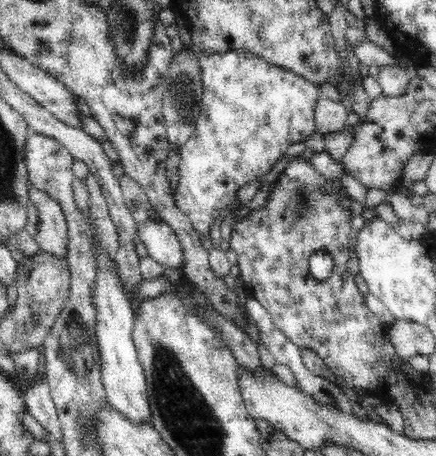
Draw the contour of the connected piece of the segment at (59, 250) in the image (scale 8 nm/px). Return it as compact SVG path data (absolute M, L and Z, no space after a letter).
M31 186L29 190L25 231L34 238L34 241L40 246L41 252L54 255L60 259L67 259L68 226L65 213L54 198L50 197L45 191L36 189L34 186Z

